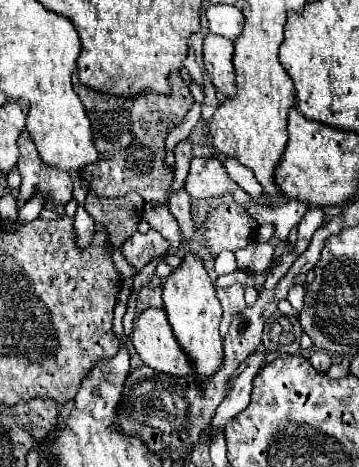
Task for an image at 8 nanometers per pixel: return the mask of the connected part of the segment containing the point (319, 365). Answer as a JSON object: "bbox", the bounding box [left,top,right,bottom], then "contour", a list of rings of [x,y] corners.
{"bbox":[308,351,330,373],"contour":[[[314,351],[314,353],[310,353],[308,355],[308,363],[316,369],[316,371],[320,371],[320,373],[326,373],[328,369],[330,369],[330,355],[326,353],[326,351]]]}

